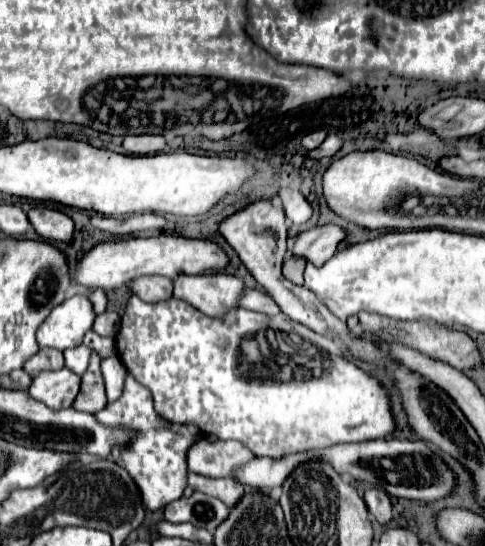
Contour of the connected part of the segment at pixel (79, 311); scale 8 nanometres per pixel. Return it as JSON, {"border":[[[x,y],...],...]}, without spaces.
{"border":[[[75,294],[63,300],[47,316],[47,320],[37,330],[39,348],[67,350],[83,342],[87,330],[91,330],[95,320],[93,306],[85,294]]]}

